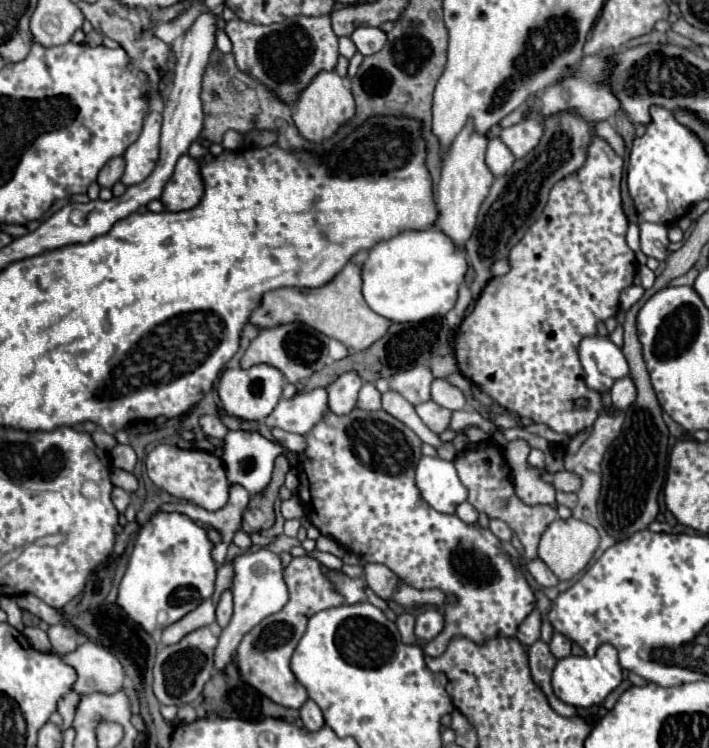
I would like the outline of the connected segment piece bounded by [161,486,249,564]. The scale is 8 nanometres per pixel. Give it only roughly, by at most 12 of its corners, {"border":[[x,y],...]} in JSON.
{"border":[[231,486],[229,502],[215,512],[195,504],[167,504],[219,530],[223,542],[213,558],[223,564],[227,546],[241,527],[249,494]]}

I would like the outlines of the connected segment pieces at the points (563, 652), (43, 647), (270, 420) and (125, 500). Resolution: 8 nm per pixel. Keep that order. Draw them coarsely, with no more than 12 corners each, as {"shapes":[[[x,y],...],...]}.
{"shapes":[[[553,634],[549,648],[557,660],[571,654],[571,642]],[[37,626],[25,628],[23,634],[35,650],[53,652],[47,632]],[[327,390],[281,398],[269,428],[307,434],[327,410]],[[113,488],[113,504],[119,512],[125,512],[131,504],[129,492]]]}

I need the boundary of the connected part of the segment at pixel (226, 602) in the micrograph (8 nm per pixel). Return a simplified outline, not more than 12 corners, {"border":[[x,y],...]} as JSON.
{"border":[[225,590],[217,604],[217,624],[225,628],[233,616],[233,594]]}

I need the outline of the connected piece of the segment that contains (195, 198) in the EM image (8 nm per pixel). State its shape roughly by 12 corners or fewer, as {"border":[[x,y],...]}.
{"border":[[187,154],[163,188],[165,210],[181,212],[199,204],[203,178]]}

